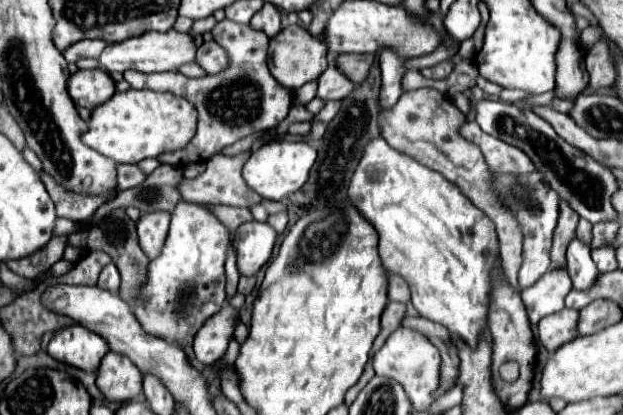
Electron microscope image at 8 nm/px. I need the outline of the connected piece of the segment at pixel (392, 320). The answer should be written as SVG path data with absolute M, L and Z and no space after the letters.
M390 301L390 303L386 305L386 309L384 309L384 313L382 313L382 331L380 331L380 335L376 337L376 341L374 341L374 345L372 345L372 353L376 353L376 351L384 345L384 341L388 339L388 335L402 325L404 313L406 313L406 305L404 305L404 303L394 303L394 301Z

